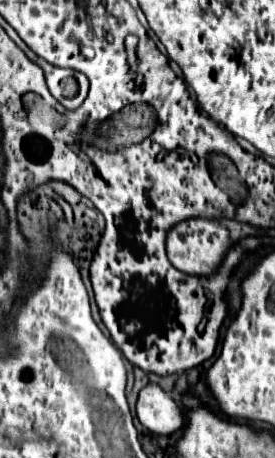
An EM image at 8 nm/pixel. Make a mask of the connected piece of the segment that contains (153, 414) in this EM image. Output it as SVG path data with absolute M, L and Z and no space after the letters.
M147 383L136 403L137 417L155 435L171 435L185 425L182 406L157 383Z

